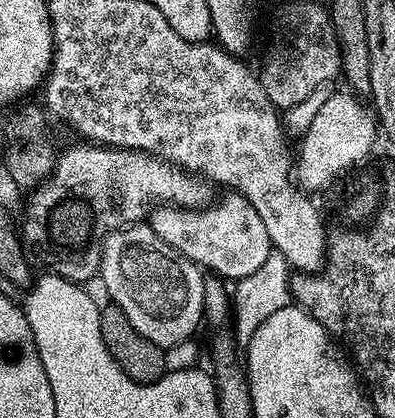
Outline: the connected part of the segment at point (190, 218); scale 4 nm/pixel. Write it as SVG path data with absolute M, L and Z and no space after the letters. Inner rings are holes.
M230 192L219 203L206 208L184 210L178 206L155 208L150 211L149 224L165 244L181 252L196 266L220 279L238 280L257 272L273 253L269 232L257 216L257 208L249 204L245 195ZM152 213L152 214L151 214Z

